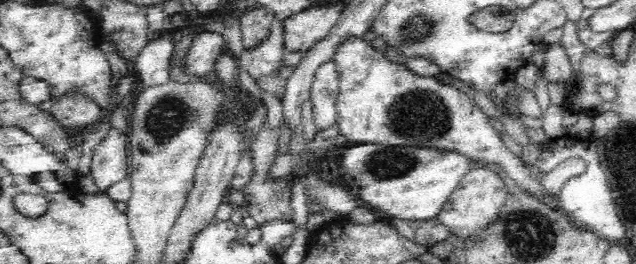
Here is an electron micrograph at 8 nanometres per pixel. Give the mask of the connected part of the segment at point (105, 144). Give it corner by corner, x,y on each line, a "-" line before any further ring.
110,127
102,140
93,151
90,176
99,193
107,195
111,185
117,185
117,182
130,175
127,173
127,157
130,152
127,142
130,140
127,133
117,127

